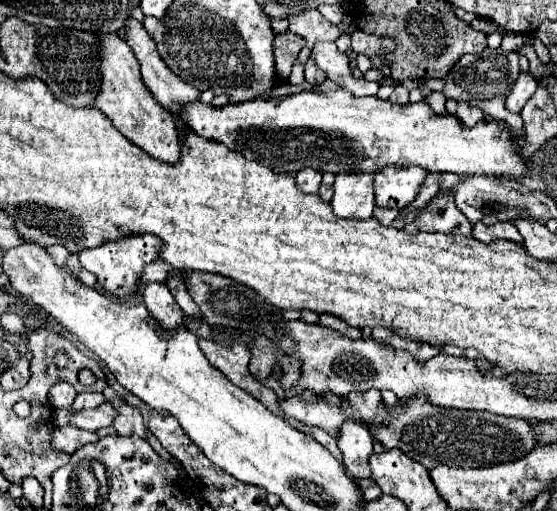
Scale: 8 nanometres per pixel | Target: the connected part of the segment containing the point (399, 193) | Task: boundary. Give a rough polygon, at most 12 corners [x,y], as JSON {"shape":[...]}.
{"shape":[[388,166],[374,174],[376,204],[402,210],[428,172]]}

